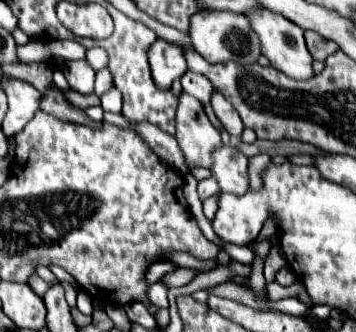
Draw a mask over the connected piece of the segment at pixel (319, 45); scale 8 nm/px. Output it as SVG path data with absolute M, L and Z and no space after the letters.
M311 30L305 32L305 42L307 42L307 50L311 52L311 56L315 60L325 60L327 56L331 56L333 52L339 50L339 46L335 46L335 42L325 40L323 36L319 36L319 34L311 32Z

